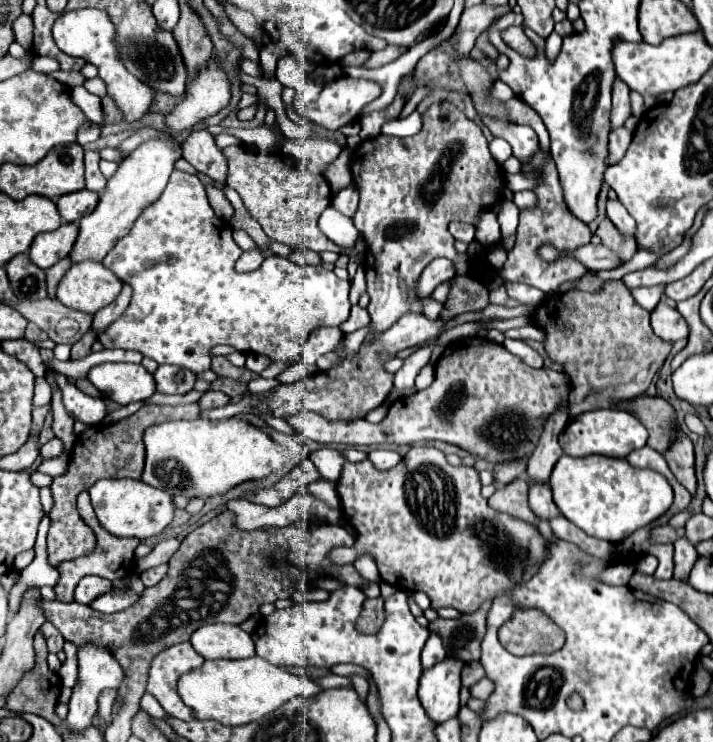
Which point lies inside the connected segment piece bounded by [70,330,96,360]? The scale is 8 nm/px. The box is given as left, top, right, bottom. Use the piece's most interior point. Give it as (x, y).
(83, 347)

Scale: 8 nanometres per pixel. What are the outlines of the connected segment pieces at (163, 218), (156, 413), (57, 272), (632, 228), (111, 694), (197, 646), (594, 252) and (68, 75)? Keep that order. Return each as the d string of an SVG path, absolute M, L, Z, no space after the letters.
M174 170L162 196L144 208L132 230L120 238L102 260L102 264L124 284L132 286L132 302L128 310L98 338L104 348L138 350L158 364L174 364L188 368L194 374L210 368L210 350L218 344L230 344L240 352L266 354L272 360L316 364L322 355L316 354L310 344L310 332L318 326L340 326L348 320L350 282L340 280L334 272L324 270L322 266L300 266L276 254L268 256L256 272L240 274L234 264L242 250L234 242L232 232L232 226L226 220L216 218L202 182L194 174Z
M144 404L138 412L132 416L114 422L114 424L98 424L80 434L74 442L74 448L70 452L68 468L64 474L56 476L52 480L52 496L54 506L50 510L52 526L48 530L48 560L52 566L72 560L78 556L86 556L92 550L96 550L96 536L92 528L80 518L76 508L76 498L82 490L88 490L92 484L96 484L100 478L112 478L112 476L128 476L128 478L140 478L144 470L144 442L142 434L148 426L160 424L166 420L194 420L198 418L198 406L186 404L186 406L152 406Z
M70 257L60 260L55 265L46 270L46 284L48 290L48 297L56 298L56 289L62 276L70 269L72 262Z
M608 200L608 218L620 232L636 236L636 222L618 200Z
M104 690L104 692L100 692L100 698L98 698L98 714L100 714L106 722L112 720L110 708L112 708L114 698L116 698L116 690Z
M208 624L200 626L190 638L194 650L206 658L252 658L254 644L248 632L234 624Z
M586 244L576 250L568 250L564 256L582 262L590 270L612 270L620 266L620 260L616 260L616 256L612 256L612 252L608 252L608 248L604 248L602 244L598 246Z
M58 70L54 74L50 74L52 78L60 80L62 84L66 84L68 88L74 88L74 86L82 86L86 82L86 78L80 74L80 72L64 72L64 70Z

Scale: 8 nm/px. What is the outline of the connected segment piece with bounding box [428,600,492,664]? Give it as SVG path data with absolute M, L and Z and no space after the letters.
M486 600L476 612L464 612L454 620L438 618L428 624L428 630L442 638L448 658L462 660L464 664L480 660L480 644L486 636L490 606L492 600Z

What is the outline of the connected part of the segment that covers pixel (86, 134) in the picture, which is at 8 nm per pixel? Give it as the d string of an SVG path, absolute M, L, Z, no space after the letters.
M86 126L78 132L76 142L84 146L84 144L90 144L90 142L96 142L98 138L100 138L100 126Z

